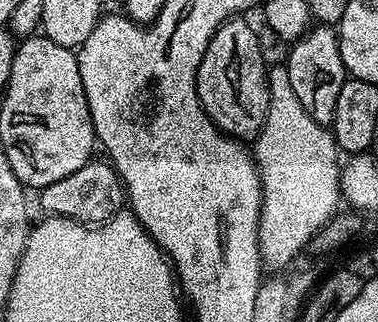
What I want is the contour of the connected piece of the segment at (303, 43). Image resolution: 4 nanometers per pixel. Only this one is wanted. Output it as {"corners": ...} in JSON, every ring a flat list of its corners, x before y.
{"corners":[[313,26,305,35,292,41,289,57,284,65,287,78,291,78,291,90,295,90,303,110,315,118,315,122,329,126,335,118,335,101,339,98,339,90,343,90,347,73,343,66,343,58,339,54,337,32,329,26]]}

